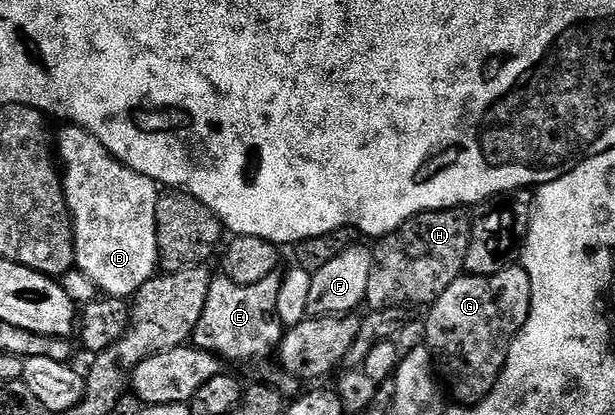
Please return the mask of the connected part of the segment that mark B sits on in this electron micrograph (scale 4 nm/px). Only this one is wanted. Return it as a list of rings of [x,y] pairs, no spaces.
[[[72,125],[62,126],[62,131],[55,135],[55,155],[59,160],[60,170],[63,172],[63,186],[65,189],[65,200],[69,206],[69,215],[73,219],[73,244],[75,245],[75,257],[77,258],[75,267],[82,275],[88,277],[92,281],[94,288],[98,292],[104,293],[106,296],[115,299],[128,300],[136,295],[137,290],[143,286],[146,281],[152,279],[159,271],[159,260],[157,258],[157,200],[159,198],[158,184],[154,183],[151,177],[147,177],[143,173],[135,173],[135,169],[131,169],[127,165],[123,165],[115,158],[103,144],[100,143],[89,131],[84,127],[74,127]]]

